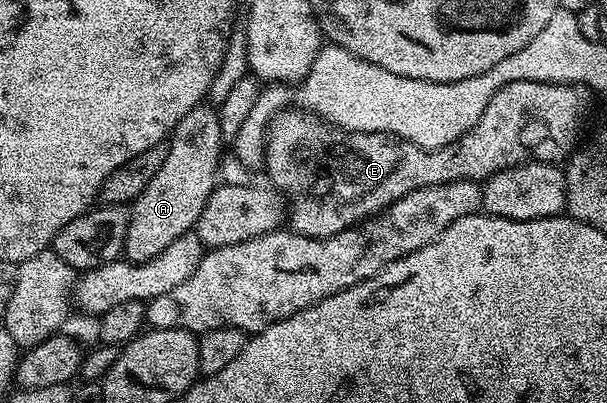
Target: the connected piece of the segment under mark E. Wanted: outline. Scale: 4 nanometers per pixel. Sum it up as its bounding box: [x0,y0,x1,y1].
[263,83,589,239]

